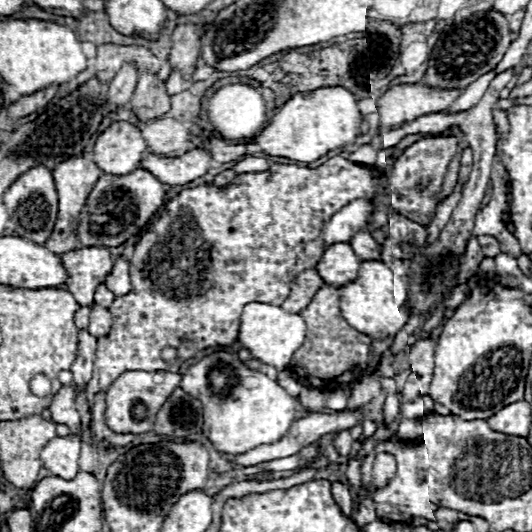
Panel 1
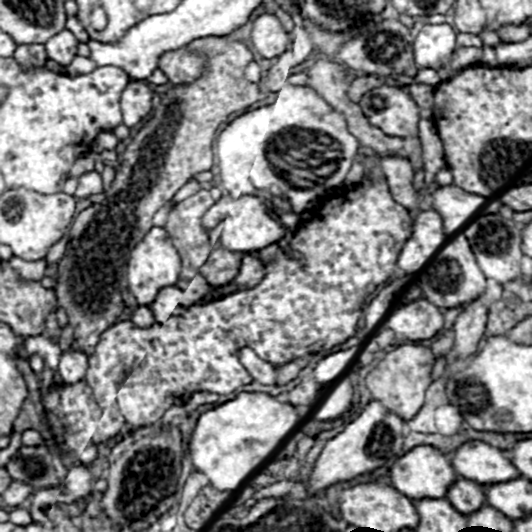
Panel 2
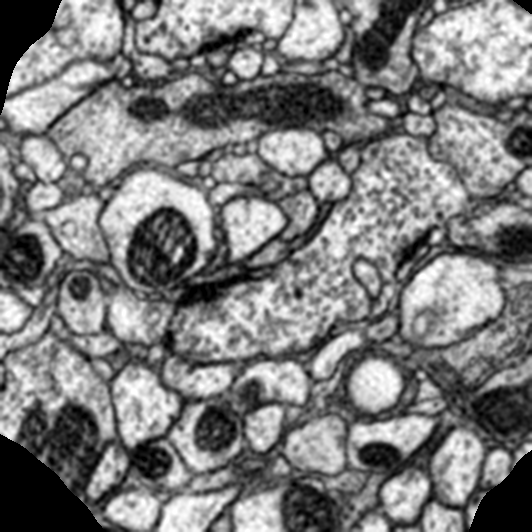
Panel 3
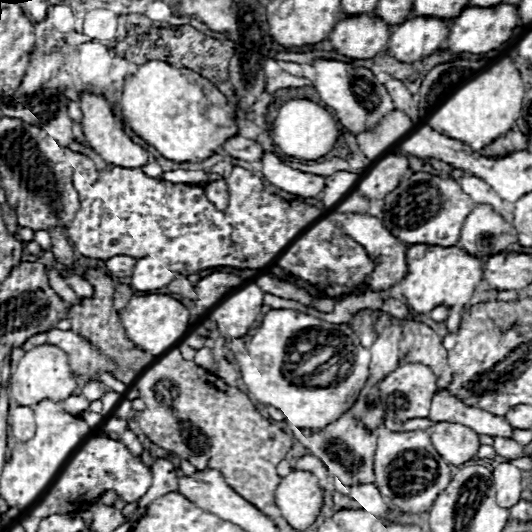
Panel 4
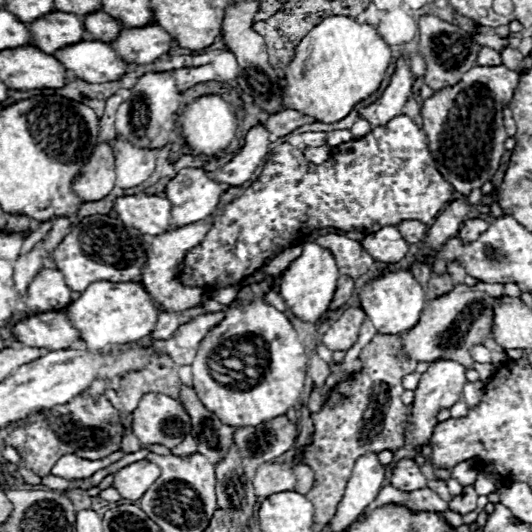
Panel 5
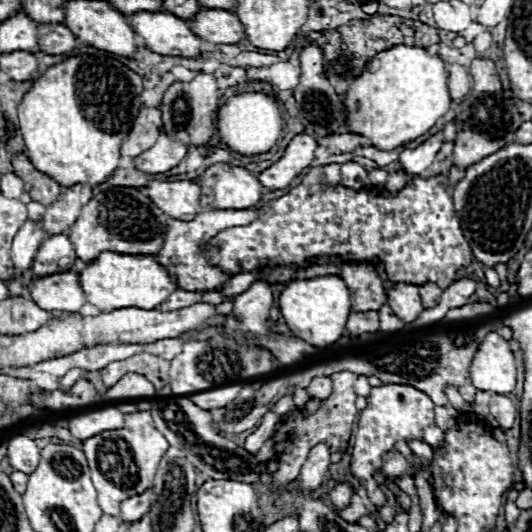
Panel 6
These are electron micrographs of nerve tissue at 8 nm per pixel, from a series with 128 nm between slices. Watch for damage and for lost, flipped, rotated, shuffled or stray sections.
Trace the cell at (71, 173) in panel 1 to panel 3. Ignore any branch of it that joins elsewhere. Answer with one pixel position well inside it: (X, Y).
(208, 434)

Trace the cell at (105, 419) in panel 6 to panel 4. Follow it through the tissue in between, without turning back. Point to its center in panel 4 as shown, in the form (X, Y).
(457, 445)

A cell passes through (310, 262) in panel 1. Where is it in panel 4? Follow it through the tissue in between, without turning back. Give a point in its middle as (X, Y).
(144, 227)

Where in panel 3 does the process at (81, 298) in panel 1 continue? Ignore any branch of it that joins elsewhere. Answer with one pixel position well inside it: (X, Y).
(203, 381)

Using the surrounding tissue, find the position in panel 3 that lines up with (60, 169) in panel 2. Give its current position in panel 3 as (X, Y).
(252, 33)

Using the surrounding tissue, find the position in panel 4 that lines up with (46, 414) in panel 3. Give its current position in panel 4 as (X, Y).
(518, 348)

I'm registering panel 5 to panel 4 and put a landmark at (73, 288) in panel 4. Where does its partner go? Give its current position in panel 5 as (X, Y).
(456, 243)

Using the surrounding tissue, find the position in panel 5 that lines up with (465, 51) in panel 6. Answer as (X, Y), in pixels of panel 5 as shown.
(402, 3)

